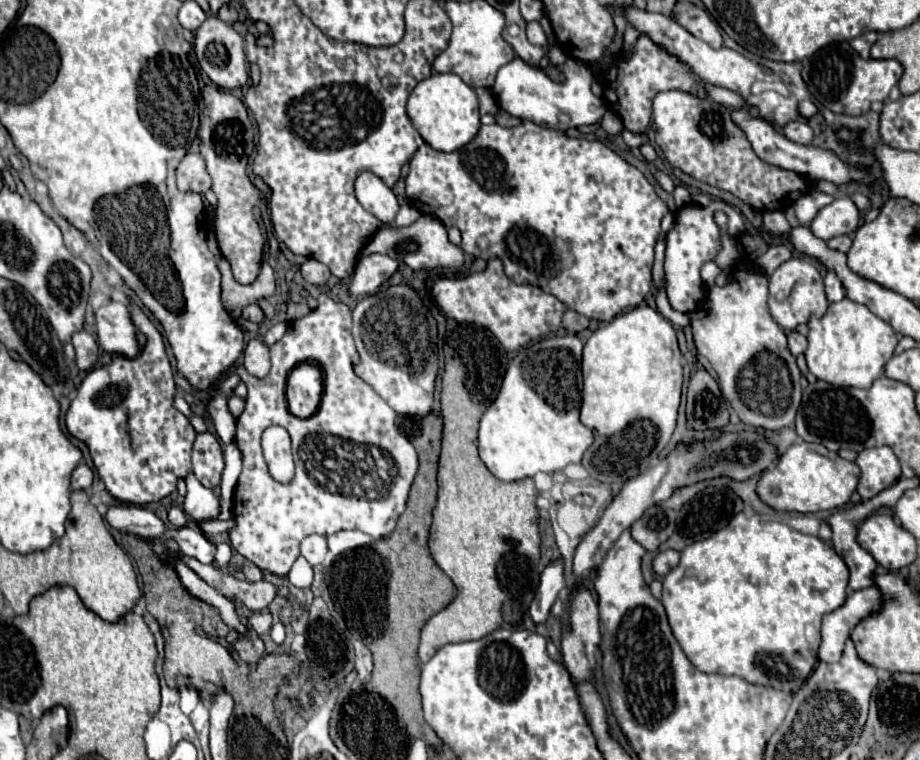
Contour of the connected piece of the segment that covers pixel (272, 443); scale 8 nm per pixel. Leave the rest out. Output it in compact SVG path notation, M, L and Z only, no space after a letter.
M270 426L262 434L262 450L268 462L270 476L280 484L290 484L294 478L294 458L292 458L292 444L290 434L280 426Z

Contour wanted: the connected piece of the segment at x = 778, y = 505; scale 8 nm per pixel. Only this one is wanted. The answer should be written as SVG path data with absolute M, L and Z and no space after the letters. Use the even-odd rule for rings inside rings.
M792 444L778 460L772 470L766 470L756 486L756 494L764 504L780 512L822 512L834 510L848 504L852 492L856 490L860 468L848 462L822 444Z

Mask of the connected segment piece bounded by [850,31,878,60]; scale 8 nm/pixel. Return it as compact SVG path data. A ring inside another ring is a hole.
M869 31L854 38L850 44L852 44L852 48L854 48L854 50L864 58L864 60L868 60L868 58L870 58L871 47L877 39L878 33Z

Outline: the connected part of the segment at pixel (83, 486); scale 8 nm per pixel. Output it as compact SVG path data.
M80 462L78 468L72 472L72 488L74 490L90 490L92 478L94 478L92 468L88 468L84 462Z

